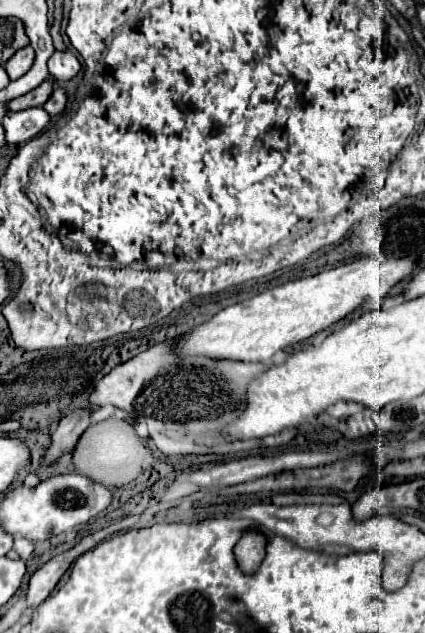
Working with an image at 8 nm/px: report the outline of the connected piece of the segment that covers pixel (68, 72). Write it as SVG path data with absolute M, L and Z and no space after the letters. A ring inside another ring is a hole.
M56 51L50 57L50 61L48 61L48 69L50 69L50 75L54 79L58 79L58 81L70 81L70 79L74 79L80 73L82 63L70 51Z

